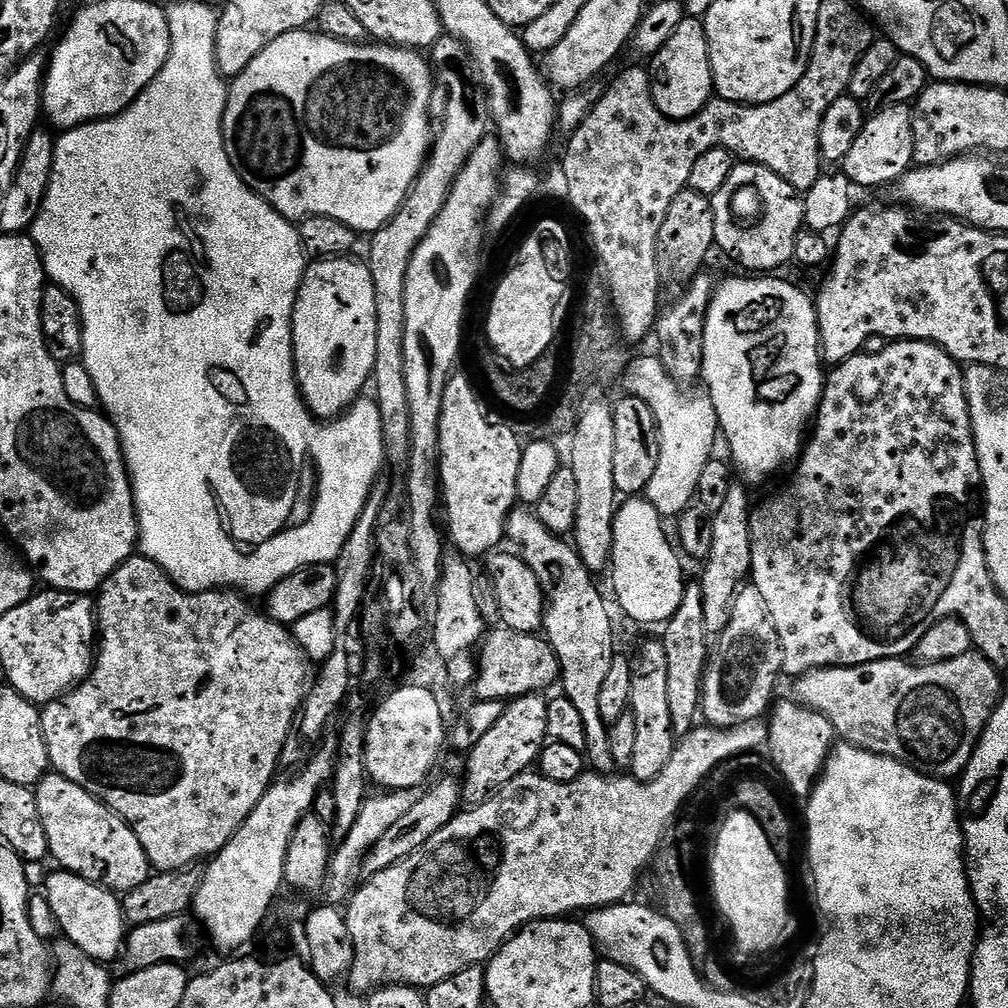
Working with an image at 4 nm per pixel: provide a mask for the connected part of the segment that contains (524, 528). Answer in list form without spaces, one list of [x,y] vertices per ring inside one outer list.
[[[524,506],[513,508],[508,515],[506,532],[511,539],[513,536],[520,543],[519,555],[530,566],[530,570],[534,570],[544,592],[546,607],[542,626],[546,631],[548,645],[560,663],[558,684],[564,687],[562,696],[574,704],[585,727],[587,763],[601,774],[611,773],[616,763],[610,754],[609,725],[605,724],[598,707],[598,693],[610,670],[610,662],[614,662],[618,655],[612,612],[592,581],[595,580],[593,573],[584,565],[575,547],[569,541],[567,544],[563,535],[549,530],[535,511]]]

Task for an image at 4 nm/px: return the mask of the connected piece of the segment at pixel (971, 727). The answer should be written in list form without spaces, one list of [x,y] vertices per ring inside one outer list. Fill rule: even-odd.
[[[975,650],[937,664],[908,662],[907,659],[897,658],[852,664],[848,668],[816,668],[795,681],[794,696],[807,708],[821,712],[832,723],[841,741],[879,756],[905,760],[924,776],[951,781],[959,777],[970,762],[976,743],[980,741],[1000,702],[1001,669],[994,667]]]

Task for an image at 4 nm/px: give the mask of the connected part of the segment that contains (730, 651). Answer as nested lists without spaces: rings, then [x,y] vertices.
[[[751,586],[741,587],[732,605],[730,622],[724,633],[715,641],[714,651],[709,655],[708,666],[704,670],[704,691],[702,693],[702,716],[713,728],[737,728],[739,724],[759,721],[773,707],[776,692],[776,675],[781,675],[780,663],[784,652],[780,648],[778,630],[770,614],[770,606],[762,599],[762,594]]]

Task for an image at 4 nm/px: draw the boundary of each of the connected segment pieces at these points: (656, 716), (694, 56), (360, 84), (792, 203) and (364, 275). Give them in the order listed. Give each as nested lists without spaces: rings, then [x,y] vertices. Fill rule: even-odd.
[[[663,639],[648,640],[632,660],[632,677],[630,678],[630,710],[634,714],[637,737],[634,745],[634,762],[630,775],[636,780],[653,780],[662,770],[666,770],[666,762],[670,762],[678,737],[672,731],[670,706],[666,695],[666,650]]]
[[[684,19],[674,38],[670,38],[670,42],[666,42],[666,46],[662,46],[662,50],[651,57],[650,79],[654,102],[670,120],[688,120],[708,105],[708,101],[713,99],[714,89],[703,19]]]
[[[319,30],[287,32],[282,34],[282,38],[274,38],[274,42],[270,42],[270,46],[266,46],[266,50],[262,50],[262,54],[258,54],[258,58],[254,58],[246,70],[242,70],[242,74],[234,77],[228,90],[224,111],[224,145],[237,174],[287,220],[299,222],[311,216],[325,216],[350,226],[358,234],[371,234],[386,226],[407,198],[408,191],[414,186],[418,174],[424,169],[424,161],[432,151],[434,128],[428,125],[428,107],[432,104],[434,69],[425,57],[423,60],[420,56],[423,55],[419,51],[395,44],[351,44],[333,36],[325,36]]]
[[[747,162],[737,163],[734,170],[730,170],[730,178],[726,178],[726,186],[718,190],[718,194],[710,197],[712,209],[714,210],[714,238],[716,248],[724,251],[732,260],[741,264],[741,269],[752,274],[772,274],[775,268],[783,264],[793,263],[792,255],[796,239],[800,237],[804,222],[804,202],[801,193],[786,178],[774,174],[761,164],[750,164]]]
[[[320,258],[309,263],[296,292],[292,315],[296,383],[309,412],[323,421],[344,415],[360,391],[369,387],[374,370],[374,282],[367,263],[352,259]]]

